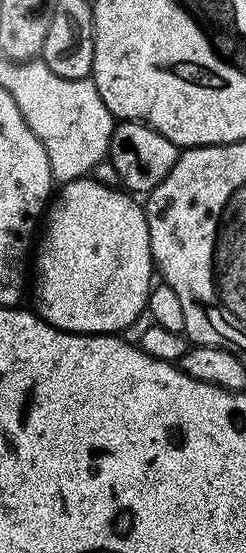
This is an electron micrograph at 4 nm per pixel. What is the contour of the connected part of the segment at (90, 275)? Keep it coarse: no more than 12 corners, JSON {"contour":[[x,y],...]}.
{"contour":[[83,176],[35,249],[36,312],[117,335],[155,281],[145,210]]}

